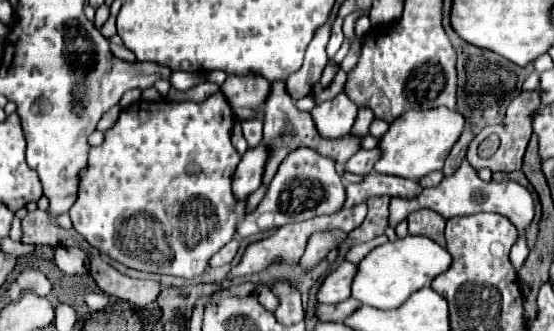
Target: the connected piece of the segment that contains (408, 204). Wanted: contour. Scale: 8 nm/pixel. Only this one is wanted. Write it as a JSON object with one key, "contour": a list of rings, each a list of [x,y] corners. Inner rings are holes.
{"contour":[[[463,159],[461,167],[451,177],[445,177],[437,187],[425,189],[419,197],[413,197],[413,199],[391,197],[391,203],[389,203],[389,213],[391,213],[389,215],[389,225],[397,227],[413,211],[419,211],[419,209],[431,209],[431,211],[439,213],[445,219],[457,217],[457,215],[473,215],[473,213],[487,211],[489,213],[501,213],[519,231],[519,237],[517,237],[517,241],[515,241],[515,245],[511,247],[511,253],[509,253],[509,259],[511,259],[511,265],[515,267],[515,271],[521,269],[523,261],[529,255],[529,247],[527,247],[527,241],[525,241],[525,229],[531,225],[531,221],[535,217],[535,201],[531,197],[531,192],[515,181],[485,182],[481,180],[477,175],[477,171],[469,165],[467,159]]]}

